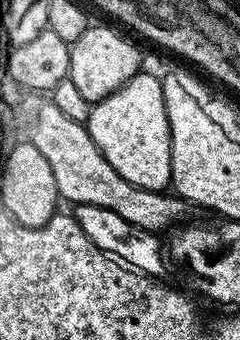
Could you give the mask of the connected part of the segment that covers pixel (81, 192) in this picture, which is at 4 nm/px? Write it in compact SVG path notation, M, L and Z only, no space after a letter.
M59 106L41 110L34 142L38 150L46 154L46 160L54 170L59 199L69 200L69 205L106 206L106 210L114 210L114 214L126 218L126 222L157 234L163 233L163 228L171 229L171 224L184 212L185 205L175 195L151 192L126 182L126 178L122 178L118 170L106 162L87 127L81 121L69 118Z

